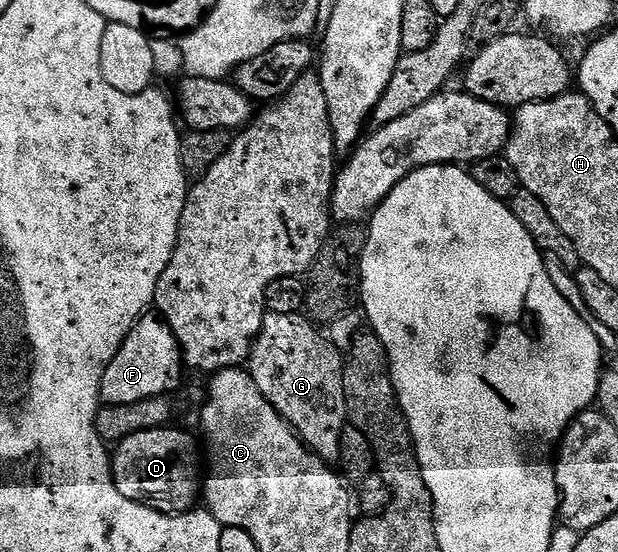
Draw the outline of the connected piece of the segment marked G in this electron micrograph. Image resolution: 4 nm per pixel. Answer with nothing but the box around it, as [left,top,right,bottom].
[246,313,348,464]

